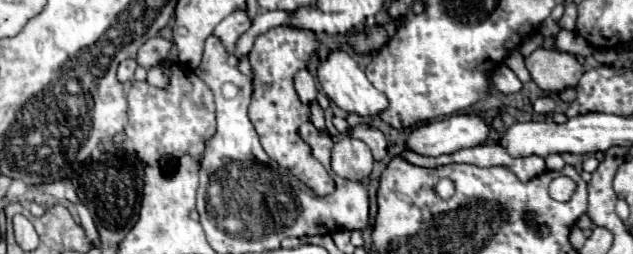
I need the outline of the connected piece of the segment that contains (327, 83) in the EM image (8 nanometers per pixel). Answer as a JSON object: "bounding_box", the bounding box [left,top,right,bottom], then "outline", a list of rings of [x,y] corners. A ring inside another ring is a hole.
{"bounding_box":[317,50,387,116],"outline":[[[333,50],[333,52],[329,52],[329,56],[325,60],[319,62],[317,80],[323,88],[323,92],[345,112],[353,112],[359,116],[375,116],[387,108],[387,98],[367,80],[367,76],[359,68],[359,64],[343,50]]]}

